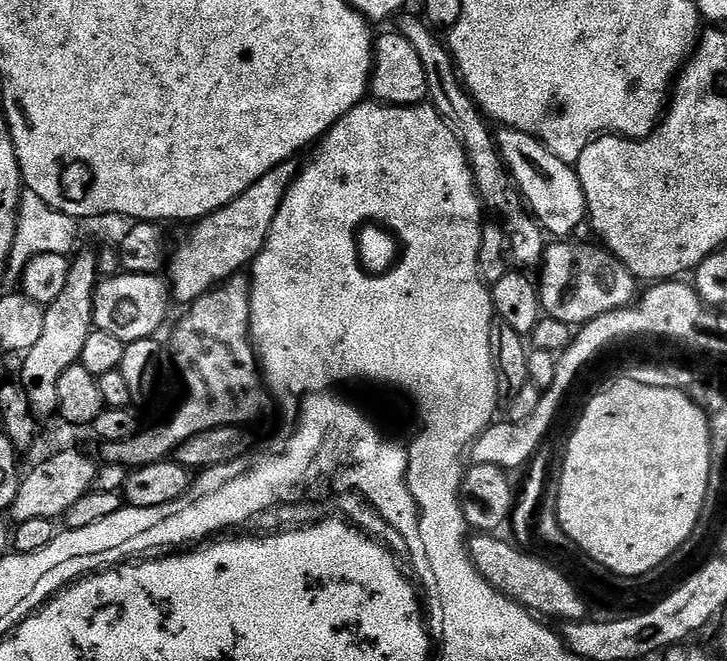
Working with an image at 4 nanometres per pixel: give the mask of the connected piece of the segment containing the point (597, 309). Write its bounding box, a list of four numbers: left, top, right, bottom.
[538,242,638,326]

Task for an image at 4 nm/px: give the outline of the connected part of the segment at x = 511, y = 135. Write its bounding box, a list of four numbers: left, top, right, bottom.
[495,127,588,238]

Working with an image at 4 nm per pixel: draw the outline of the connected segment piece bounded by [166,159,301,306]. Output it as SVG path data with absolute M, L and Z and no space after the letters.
M295 159L282 162L274 170L270 170L270 174L254 182L254 186L250 186L250 190L243 192L237 200L222 206L217 212L203 216L189 227L192 229L189 230L188 237L177 248L175 245L166 268L170 296L175 303L177 300L183 306L190 306L195 300L202 298L202 294L251 265L272 235L274 218L278 218L278 210L290 186L300 174L301 165L296 163Z

